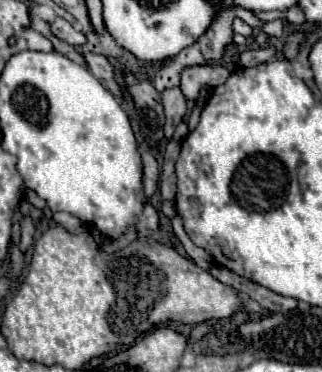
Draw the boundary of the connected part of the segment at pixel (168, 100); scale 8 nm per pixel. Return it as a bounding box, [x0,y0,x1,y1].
[162,88,186,120]

